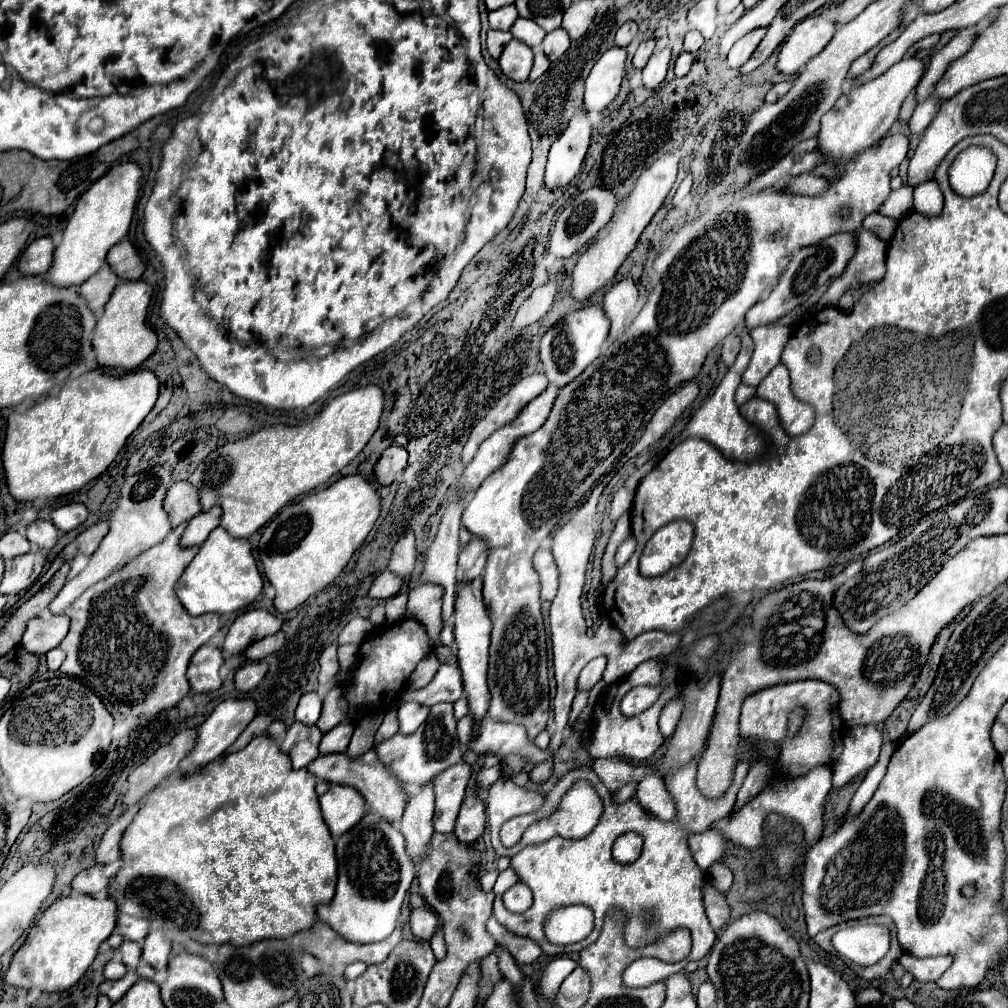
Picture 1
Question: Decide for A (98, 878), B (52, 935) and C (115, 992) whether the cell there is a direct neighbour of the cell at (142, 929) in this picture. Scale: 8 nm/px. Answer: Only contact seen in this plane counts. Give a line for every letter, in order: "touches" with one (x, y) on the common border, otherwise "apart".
A: apart
B: touches (116, 922)
C: apart

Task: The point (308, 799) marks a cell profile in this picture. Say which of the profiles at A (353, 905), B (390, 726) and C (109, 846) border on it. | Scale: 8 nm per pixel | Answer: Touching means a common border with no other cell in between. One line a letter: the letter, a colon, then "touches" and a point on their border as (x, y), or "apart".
A: touches (336, 882)
B: apart
C: touches (125, 830)

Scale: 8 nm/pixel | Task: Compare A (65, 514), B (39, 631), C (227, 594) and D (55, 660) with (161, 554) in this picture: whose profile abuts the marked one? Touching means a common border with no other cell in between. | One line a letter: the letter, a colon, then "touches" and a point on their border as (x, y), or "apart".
A: apart
B: touches (68, 628)
C: touches (177, 596)
D: touches (64, 657)

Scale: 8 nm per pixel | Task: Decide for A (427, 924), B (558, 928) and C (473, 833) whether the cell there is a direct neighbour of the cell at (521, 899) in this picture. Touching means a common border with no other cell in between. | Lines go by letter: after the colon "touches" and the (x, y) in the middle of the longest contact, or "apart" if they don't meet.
A: apart
B: apart
C: apart

